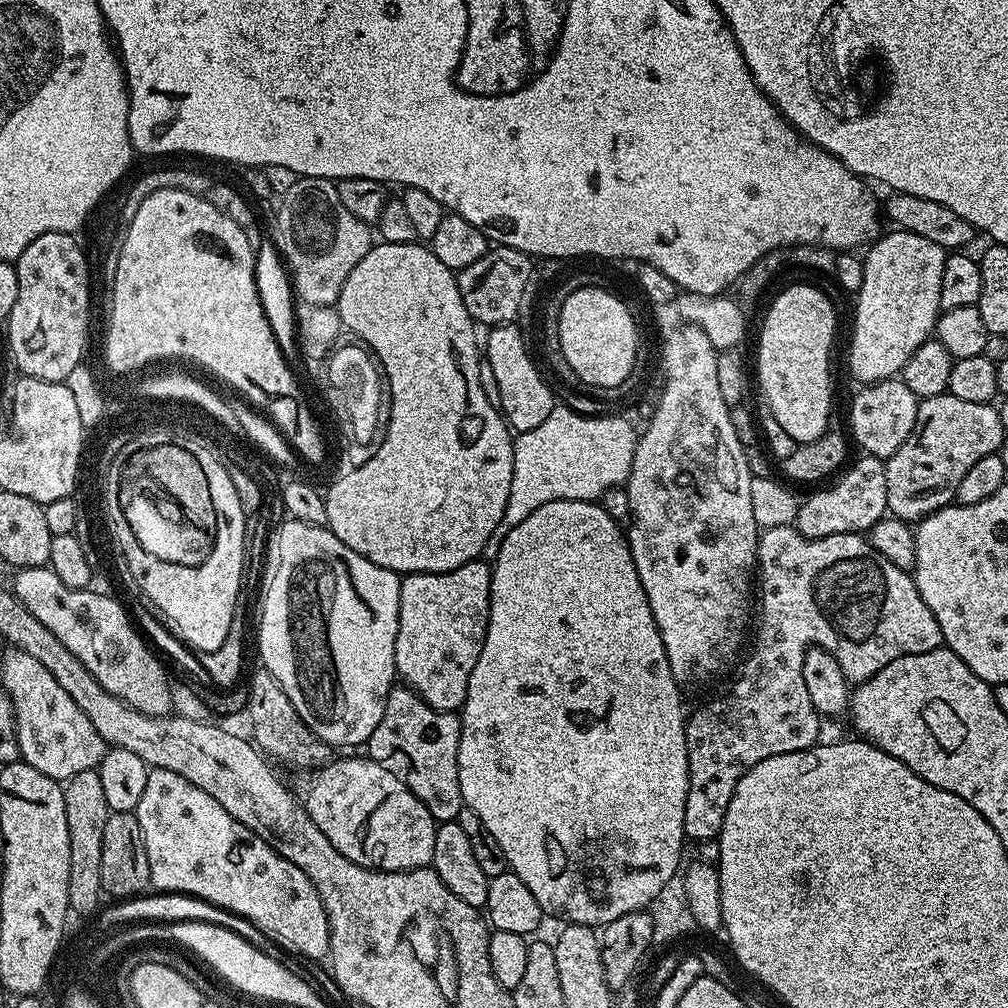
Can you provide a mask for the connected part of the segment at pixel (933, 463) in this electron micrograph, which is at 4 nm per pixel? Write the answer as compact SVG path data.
M950 395L935 396L920 400L918 418L914 418L914 430L910 430L910 438L898 446L898 450L886 461L886 502L888 512L899 520L919 522L940 508L947 508L953 503L958 490L958 482L970 471L974 462L999 453L1000 444L1006 438L1006 430L1002 426L999 411L992 404L982 402L965 402L963 398Z

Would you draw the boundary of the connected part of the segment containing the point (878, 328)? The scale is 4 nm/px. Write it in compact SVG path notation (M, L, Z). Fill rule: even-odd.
M888 231L867 249L862 286L855 297L856 321L852 324L848 368L861 385L899 377L906 362L910 362L910 354L935 333L942 311L940 295L946 250L927 238L918 238L918 234Z

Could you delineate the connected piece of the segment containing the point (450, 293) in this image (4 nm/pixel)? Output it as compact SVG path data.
M420 242L411 244L386 244L377 243L350 270L350 278L340 291L340 297L336 299L335 309L340 313L340 323L343 326L356 328L360 336L368 336L372 344L376 344L376 352L384 356L384 364L388 364L388 376L392 376L392 392L396 392L396 408L392 408L392 432L388 432L388 444L380 448L380 456L368 464L368 468L360 467L353 472L345 471L329 488L326 488L324 501L326 502L326 527L350 550L362 554L362 558L370 558L378 566L397 574L442 574L450 570L458 570L458 566L466 566L466 562L477 559L487 549L490 542L490 534L502 522L502 514L506 510L506 498L510 498L510 478L514 470L514 450L512 442L513 433L510 431L499 407L486 398L486 390L482 390L480 381L481 357L478 355L478 340L476 344L477 325L470 318L466 310L466 302L462 302L462 294L458 290L456 272L453 269L442 266L431 247Z

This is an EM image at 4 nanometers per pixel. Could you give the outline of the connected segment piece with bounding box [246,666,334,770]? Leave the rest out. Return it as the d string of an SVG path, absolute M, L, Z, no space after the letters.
M263 666L256 668L246 686L248 689L247 708L254 723L253 743L267 757L276 758L284 764L294 766L293 769L296 770L318 768L328 763L334 754L331 745L317 738L305 726L305 723L298 718L293 703L290 702L286 692L278 684L277 679L269 671L266 671Z

